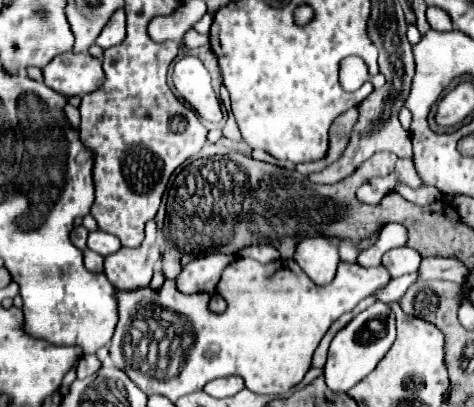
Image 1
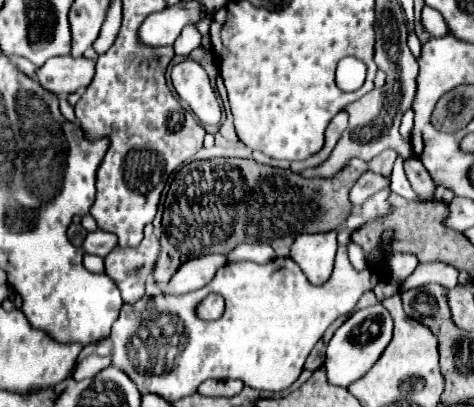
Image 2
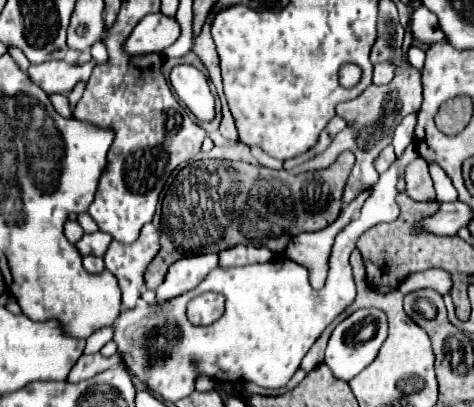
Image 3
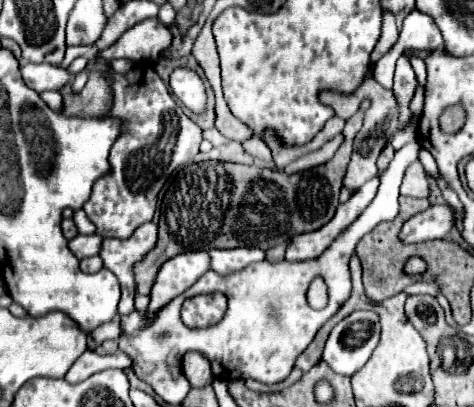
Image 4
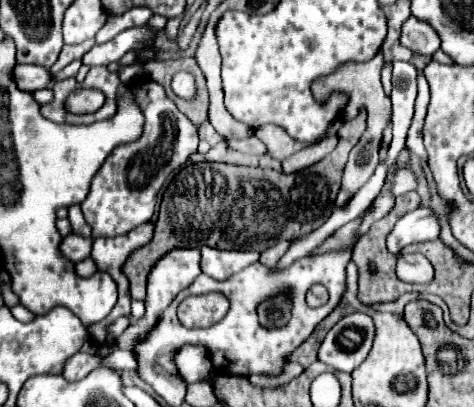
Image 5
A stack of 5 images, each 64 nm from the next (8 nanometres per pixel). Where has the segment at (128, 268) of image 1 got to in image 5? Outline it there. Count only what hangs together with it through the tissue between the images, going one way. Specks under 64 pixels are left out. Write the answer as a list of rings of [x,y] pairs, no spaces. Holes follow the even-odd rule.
[[[146,222],[138,228],[134,228],[132,232],[128,232],[126,236],[118,236],[118,238],[96,238],[94,240],[94,248],[92,248],[92,258],[98,264],[98,270],[108,272],[116,282],[118,282],[118,302],[114,306],[114,310],[110,312],[110,316],[90,328],[90,334],[94,336],[96,344],[106,344],[110,338],[106,336],[106,326],[116,320],[122,314],[130,314],[130,296],[128,296],[128,278],[122,272],[124,260],[128,260],[128,256],[136,250],[142,248],[144,244],[148,244],[148,240],[152,240],[152,232],[154,232],[154,222]]]

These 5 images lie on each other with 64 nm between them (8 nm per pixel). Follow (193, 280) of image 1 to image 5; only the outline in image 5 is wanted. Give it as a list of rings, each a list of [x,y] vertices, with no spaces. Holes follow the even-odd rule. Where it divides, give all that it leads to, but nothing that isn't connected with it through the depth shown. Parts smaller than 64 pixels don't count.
[[[176,248],[165,254],[150,271],[148,276],[148,294],[146,294],[146,314],[136,320],[128,330],[124,330],[124,334],[118,338],[118,348],[122,350],[132,350],[134,344],[138,340],[142,340],[152,326],[158,322],[160,314],[168,308],[170,300],[182,292],[184,288],[188,288],[188,284],[192,284],[192,280],[196,280],[196,276],[200,274],[200,250],[198,248]]]

